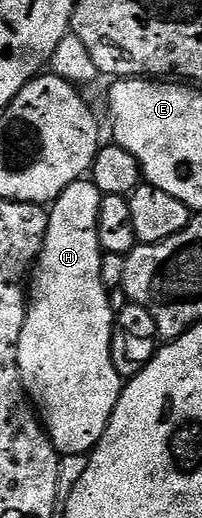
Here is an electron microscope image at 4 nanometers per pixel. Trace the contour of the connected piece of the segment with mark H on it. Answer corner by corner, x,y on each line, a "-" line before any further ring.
81,178
66,186
60,197
52,201
46,238
34,265
24,325
18,338
20,380
24,383
24,391
34,405
54,450
61,457
87,456
95,448
102,434
106,434
106,426
114,414
114,406
122,391
122,377
111,356
114,308
112,310
112,304
108,301
109,289
102,282
104,252
98,238
101,195
91,179

